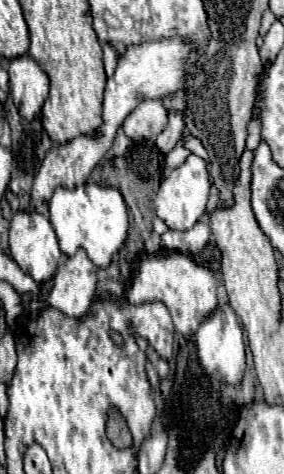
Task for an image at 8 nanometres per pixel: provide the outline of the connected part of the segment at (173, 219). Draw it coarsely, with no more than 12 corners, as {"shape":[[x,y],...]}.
{"shape":[[191,154],[155,196],[171,230],[189,230],[209,198],[205,162]]}

